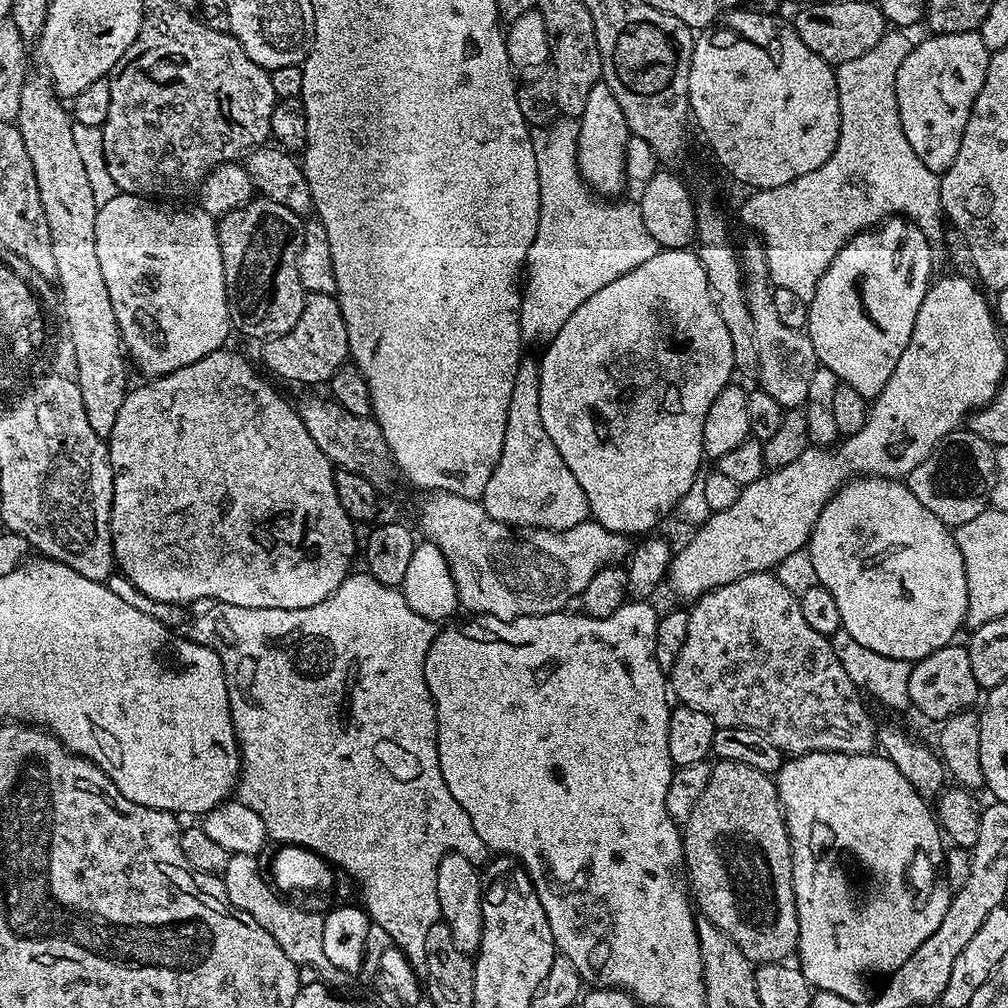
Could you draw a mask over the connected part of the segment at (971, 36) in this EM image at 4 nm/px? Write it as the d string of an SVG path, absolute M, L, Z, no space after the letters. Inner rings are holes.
M979 31L945 36L932 34L927 38L929 40L913 46L910 54L906 54L906 62L898 66L896 97L906 142L910 142L926 170L942 174L954 166L954 158L958 158L958 146L962 146L962 134L974 98L978 98L982 82L986 82L990 53Z

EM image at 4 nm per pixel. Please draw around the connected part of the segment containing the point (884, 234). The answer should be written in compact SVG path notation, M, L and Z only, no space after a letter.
M889 218L879 225L878 230L861 232L859 236L850 240L845 248L838 250L834 262L828 267L826 274L822 274L822 278L818 282L818 290L814 290L814 298L808 301L808 327L806 331L814 346L817 361L823 367L829 368L839 383L850 385L865 398L875 398L882 391L890 378L890 374L894 374L894 366L898 366L898 358L902 358L902 350L906 350L906 346L910 342L910 334L914 330L914 322L918 318L918 306L922 306L922 298L926 298L928 286L934 280L931 247L933 248L933 245L928 237L922 234L922 230L916 224L910 224L903 218Z

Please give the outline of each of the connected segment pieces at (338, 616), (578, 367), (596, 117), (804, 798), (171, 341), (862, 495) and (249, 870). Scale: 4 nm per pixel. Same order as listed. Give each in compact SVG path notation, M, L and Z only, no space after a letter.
M367 570L353 571L344 579L342 586L338 586L338 590L330 594L330 598L318 602L318 606L298 610L270 610L216 604L209 608L212 609L205 616L198 617L186 629L186 635L195 644L214 650L214 654L218 654L224 667L236 741L240 743L238 799L246 806L250 806L250 810L254 810L258 818L262 818L273 841L308 848L311 852L324 857L329 865L349 872L360 883L360 896L364 899L360 900L371 923L377 929L380 927L400 947L399 951L407 958L413 969L423 970L428 961L426 934L430 926L434 926L440 920L436 875L442 858L451 852L457 852L471 864L480 866L490 856L490 849L484 845L482 838L478 838L472 819L466 814L466 810L462 810L458 802L454 802L454 794L450 794L450 786L446 786L438 762L436 707L424 677L426 654L436 637L437 625L431 620L422 618L422 614L414 614L414 610L410 610L408 605L407 595L400 588L391 588L378 582L378 578L371 576Z
M682 248L658 250L654 258L642 262L642 266L634 266L630 274L622 274L610 286L604 286L594 294L594 298L586 298L566 322L562 322L562 330L552 340L547 341L544 357L539 357L540 365L540 405L542 406L542 426L546 426L546 434L550 434L550 442L558 446L558 454L562 454L562 462L570 466L570 474L578 478L578 486L582 486L582 494L586 494L586 502L591 519L611 532L648 534L664 515L668 516L676 504L690 490L701 475L700 460L705 459L702 446L702 430L706 422L706 414L710 414L710 402L722 394L726 382L734 376L734 346L730 346L730 333L722 323L722 317L714 307L714 298L710 298L710 286L706 282L706 270L702 270L702 262L695 251Z
M598 83L590 90L590 98L586 98L586 110L578 117L578 150L576 165L580 177L595 195L601 198L616 198L626 185L624 174L624 151L629 138L628 123L622 114L622 106L618 106L618 98L610 90L610 86Z
M808 752L805 756L794 756L785 759L780 765L780 771L775 773L776 789L780 795L780 805L784 807L784 821L788 827L788 837L792 843L792 885L796 899L796 917L798 918L798 942L796 952L800 961L800 972L813 989L830 994L838 994L838 998L846 998L858 1006L868 996L868 976L891 976L942 922L946 914L946 906L950 899L950 891L942 879L942 865L946 849L942 839L942 829L930 807L929 801L924 800L918 790L906 777L898 771L898 766L890 762L883 754L863 752L862 754L842 754L841 752Z
M124 192L121 196L112 196L108 201L101 203L96 210L96 225L94 226L94 234L96 235L96 245L98 246L98 262L102 266L102 278L106 278L106 286L110 290L110 306L114 306L114 318L118 318L118 326L120 327L120 338L124 342L127 355L130 357L131 363L141 368L145 372L145 377L155 378L158 376L165 376L174 370L178 370L182 366L190 366L194 362L198 362L198 358L206 358L206 354L211 352L219 352L225 347L224 344L228 340L228 332L233 331L232 319L228 316L228 295L226 294L226 282L224 281L224 267L222 266L222 250L218 246L218 238L216 237L217 221L210 214L206 214L198 206L192 208L163 208L163 203L153 202L151 199L145 198L143 195L135 194L131 196L130 193Z
M862 476L849 480L843 488L838 489L826 502L822 514L818 514L818 522L812 531L812 537L808 539L806 551L813 560L814 571L817 574L819 584L830 594L834 594L834 602L838 602L838 614L842 614L841 629L854 638L854 642L862 642L869 650L875 650L878 654L886 654L886 658L898 658L915 662L926 658L934 650L944 648L947 644L957 639L956 631L965 627L964 615L968 609L968 591L966 590L966 566L962 562L962 550L958 550L956 537L950 531L949 525L944 524L914 494L908 489L907 483L896 478L886 476Z
M231 853L226 862L226 870L223 874L226 894L238 910L246 910L278 946L282 946L286 958L290 958L297 966L314 967L324 970L329 967L326 955L322 950L322 930L324 917L320 912L307 912L304 908L295 908L287 904L285 897L272 887L271 883L260 873L261 861L254 856Z

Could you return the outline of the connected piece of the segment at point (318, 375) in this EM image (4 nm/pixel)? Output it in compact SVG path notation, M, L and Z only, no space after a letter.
M307 293L302 314L298 322L294 322L294 330L263 341L262 348L264 364L274 375L292 384L327 385L349 359L346 322L342 318L340 303L330 294Z

